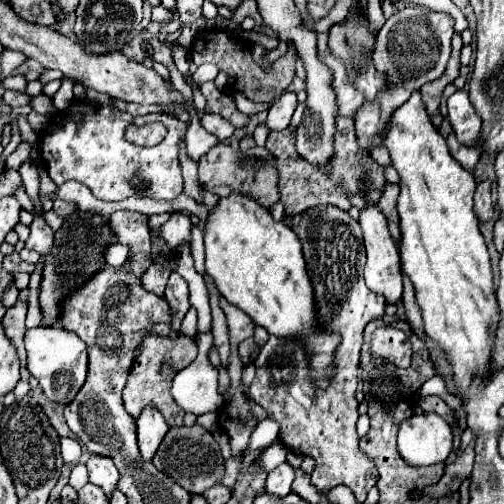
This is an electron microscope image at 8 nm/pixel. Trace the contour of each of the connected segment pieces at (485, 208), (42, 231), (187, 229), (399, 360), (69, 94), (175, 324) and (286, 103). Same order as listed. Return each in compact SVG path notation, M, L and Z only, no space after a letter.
M483 180L477 184L477 190L475 190L475 214L479 220L487 222L491 220L493 216L493 200L491 200L491 182L489 180Z
M35 216L33 224L31 224L31 234L25 242L25 248L35 250L43 256L51 250L51 244L53 244L53 230L47 226L43 216Z
M173 212L171 218L163 226L151 230L151 234L159 236L171 250L175 250L177 246L191 242L191 220L181 212Z
M383 326L373 332L371 338L371 356L385 358L397 368L409 368L411 364L411 344L405 332Z
M64 76L62 79L60 89L52 97L53 104L58 111L64 111L74 99L73 94L73 80Z
M171 272L171 276L169 276L165 300L171 308L171 330L181 334L181 322L183 322L183 316L187 314L187 310L191 308L191 304L189 304L187 282L177 272Z
M283 92L283 96L279 96L269 108L267 128L269 130L283 130L283 128L287 128L295 108L297 108L297 96L293 92Z

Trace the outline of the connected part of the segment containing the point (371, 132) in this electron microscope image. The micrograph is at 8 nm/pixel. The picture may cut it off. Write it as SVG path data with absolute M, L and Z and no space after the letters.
M403 8L397 10L379 30L375 38L373 64L379 72L387 76L387 90L379 92L373 102L363 102L363 106L355 114L355 134L357 144L369 152L373 146L383 144L383 130L387 128L387 120L391 114L409 100L409 96L419 90L425 82L433 82L443 76L447 68L447 60L451 54L451 38L453 38L453 20L447 14L435 14L425 8Z

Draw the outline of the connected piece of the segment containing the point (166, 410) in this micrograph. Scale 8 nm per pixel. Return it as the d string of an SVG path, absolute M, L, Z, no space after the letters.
M149 336L143 340L141 348L139 348L139 354L137 354L137 360L135 364L131 366L131 372L129 372L129 380L127 380L127 386L123 390L123 402L125 402L125 410L137 418L139 412L145 408L145 406L151 406L155 404L155 408L161 410L161 414L165 416L167 424L169 426L183 426L183 416L185 412L177 406L177 402L173 400L171 396L171 380L173 376L163 376L161 374L161 366L167 362L173 366L173 370L183 370L185 366L189 366L197 356L197 344L193 338L187 338L187 336L177 336L177 338L167 338L167 340L159 340L159 336Z

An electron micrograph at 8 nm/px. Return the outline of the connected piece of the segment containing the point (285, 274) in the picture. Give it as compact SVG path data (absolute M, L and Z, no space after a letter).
M229 196L227 200L219 200L219 206L213 208L211 216L209 216L209 222L205 224L205 266L207 266L207 274L215 280L219 292L237 308L241 308L257 326L263 326L269 334L273 336L281 336L281 338L295 338L295 340L301 340L305 350L307 350L307 358L309 358L309 378L311 382L317 386L317 388L327 388L335 376L335 364L331 362L335 358L335 350L341 342L339 334L337 332L327 332L321 324L319 324L319 316L317 316L317 308L315 308L315 294L313 294L313 286L311 286L311 278L307 274L307 268L305 268L305 258L303 258L303 248L301 248L301 242L297 238L297 234L283 222L275 222L273 216L269 214L269 210L265 208L259 208L259 204L255 204L253 200L247 200L247 198L241 198L241 196Z

